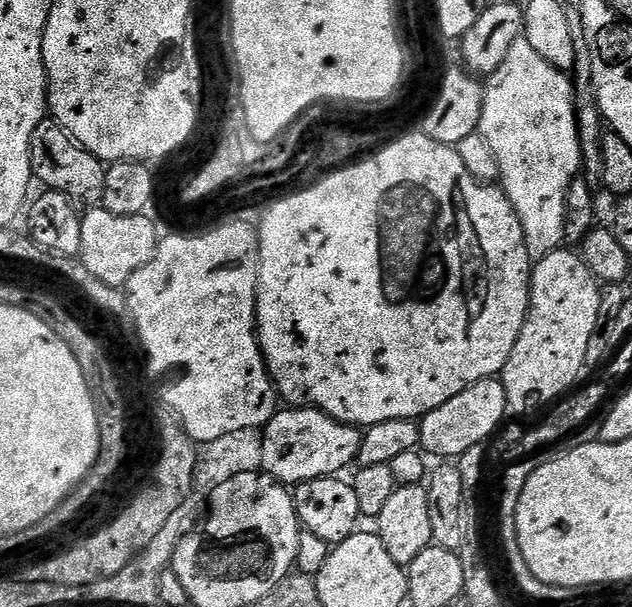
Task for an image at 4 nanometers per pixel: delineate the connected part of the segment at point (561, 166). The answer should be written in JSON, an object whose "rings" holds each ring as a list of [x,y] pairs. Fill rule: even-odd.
{"rings":[[[528,38],[518,39],[512,43],[507,57],[504,58],[496,71],[488,76],[484,84],[484,106],[482,107],[482,117],[478,123],[478,132],[485,138],[490,148],[497,156],[496,168],[502,171],[501,187],[504,189],[507,198],[514,205],[516,214],[522,223],[522,229],[526,235],[526,249],[532,260],[539,260],[549,253],[559,251],[563,247],[566,240],[566,195],[570,189],[570,184],[579,175],[578,167],[582,164],[582,156],[586,159],[585,175],[590,178],[601,177],[602,174],[602,138],[604,135],[604,121],[601,112],[598,110],[597,103],[582,104],[578,108],[578,116],[574,113],[574,88],[570,85],[571,77],[567,73],[562,72],[556,66],[552,66],[544,58],[540,58],[540,54],[536,54],[536,50],[532,50],[532,42]]]}

